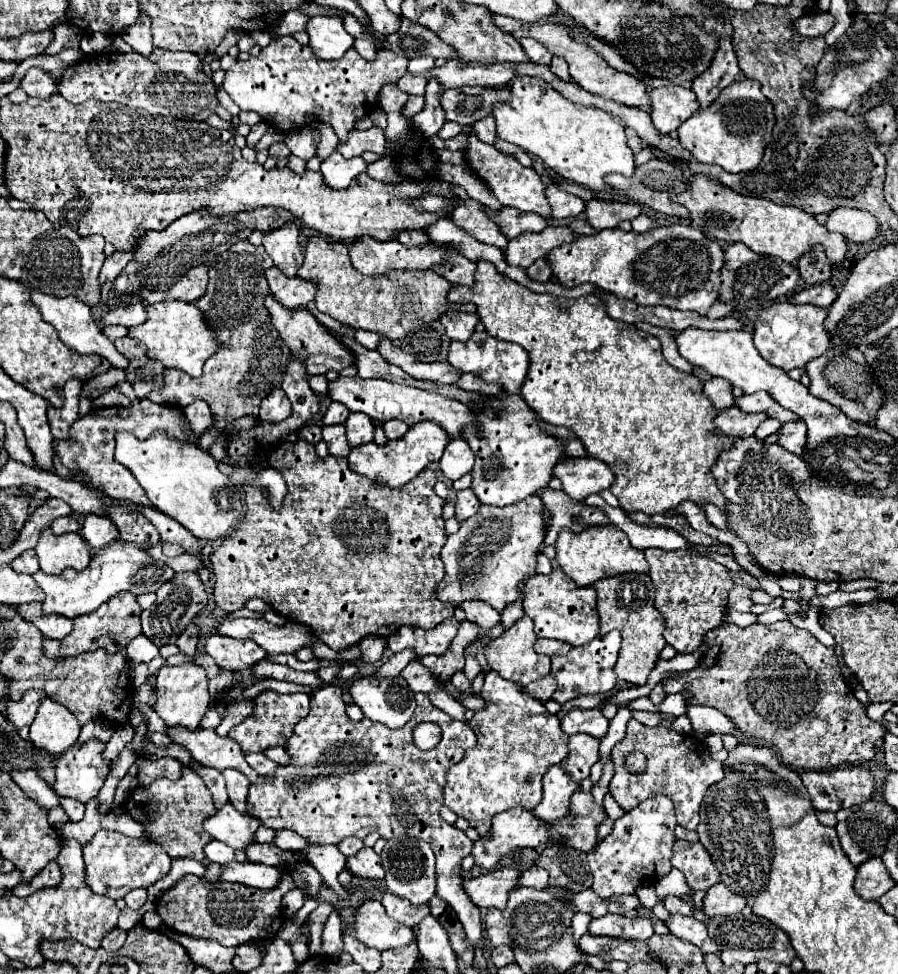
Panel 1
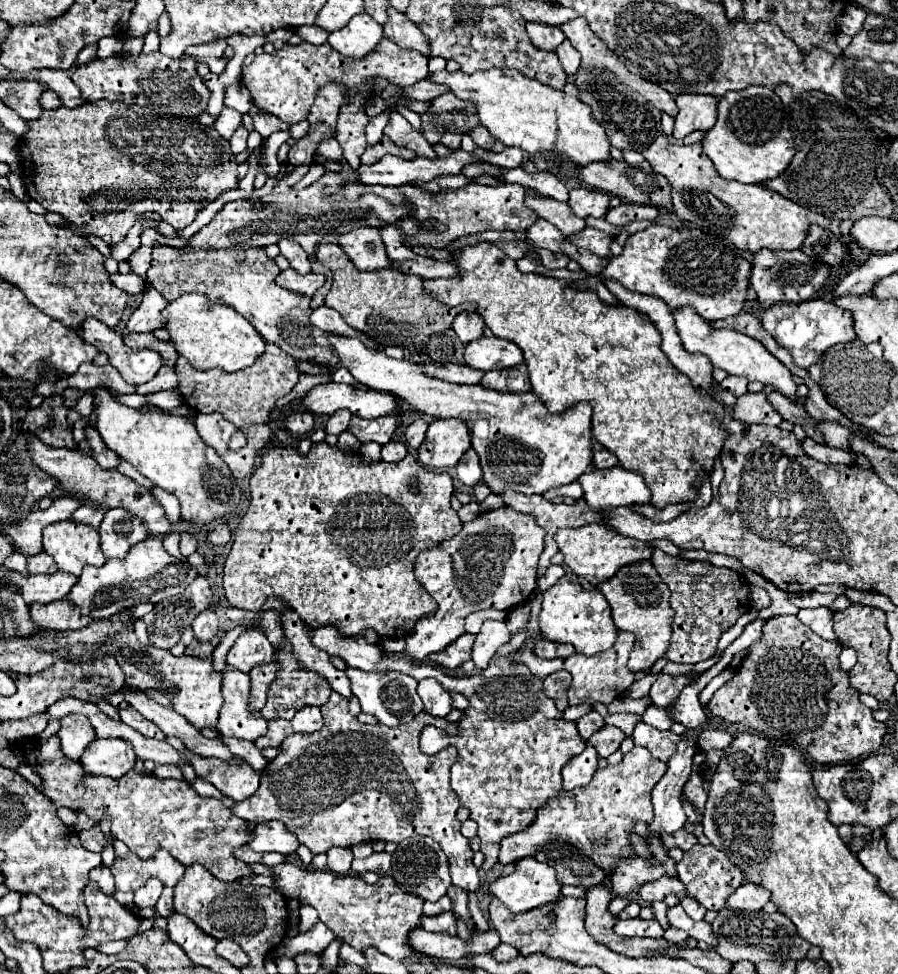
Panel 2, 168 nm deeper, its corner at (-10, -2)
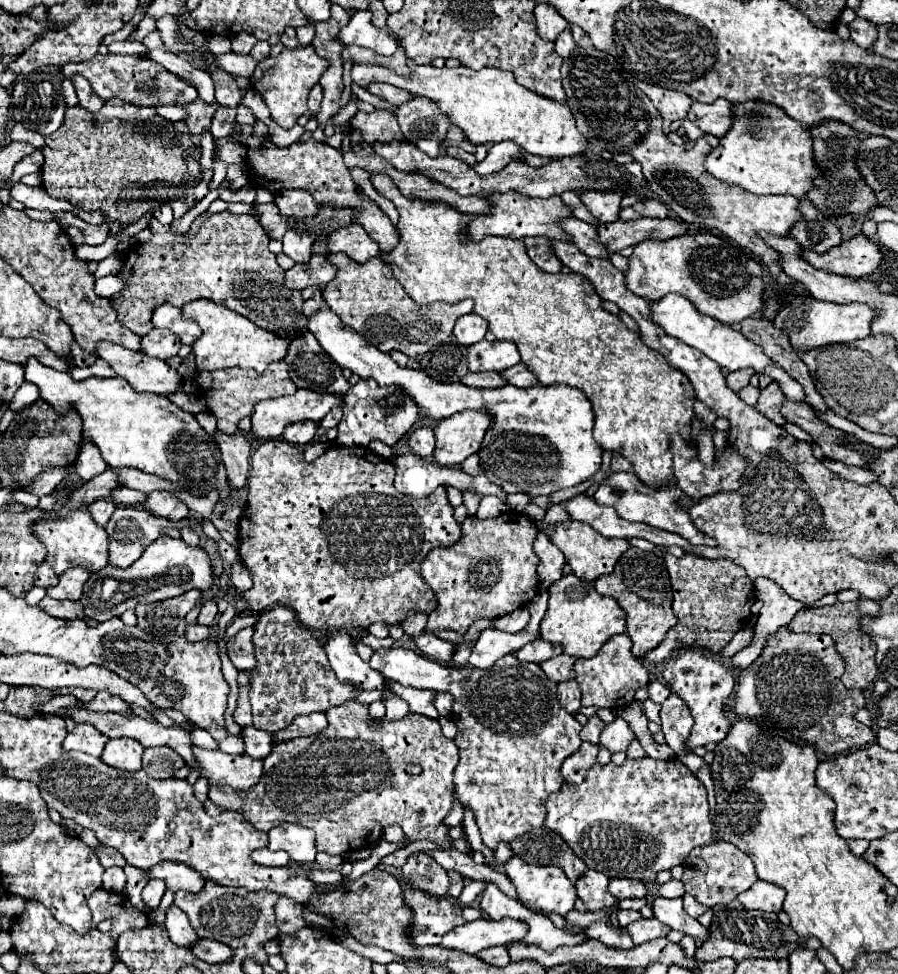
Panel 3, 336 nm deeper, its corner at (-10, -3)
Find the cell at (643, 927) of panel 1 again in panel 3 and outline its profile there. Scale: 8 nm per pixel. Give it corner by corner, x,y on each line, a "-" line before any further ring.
653,917
653,919
639,919
635,923
629,923
627,931
629,931
633,943
641,945
645,941
653,941
653,939
665,937
669,933
669,927

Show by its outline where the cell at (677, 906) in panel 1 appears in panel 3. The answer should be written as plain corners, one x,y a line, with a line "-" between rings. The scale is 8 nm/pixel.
683,895
683,901
685,901
685,911
691,915
691,917
701,917
705,911
707,911
707,907
703,907
703,905
699,905
695,899
693,899
693,895

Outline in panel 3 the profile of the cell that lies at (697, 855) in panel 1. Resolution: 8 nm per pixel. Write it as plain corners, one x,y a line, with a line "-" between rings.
711,843
693,849
689,853
689,859
685,859
683,867
685,873
681,881
685,885
685,891
691,893
697,899
697,903
709,909
715,905
727,905
757,881
753,861
747,855
743,855
743,851
739,851
735,845
729,843

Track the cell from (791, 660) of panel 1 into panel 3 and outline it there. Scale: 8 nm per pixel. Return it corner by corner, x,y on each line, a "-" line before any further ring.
787,627
771,633
763,653
737,675
731,713
759,723
791,743
815,747
825,757
873,743
875,731
855,719
855,713
865,707
863,691
849,691
841,683
845,661
835,649
829,635
795,633

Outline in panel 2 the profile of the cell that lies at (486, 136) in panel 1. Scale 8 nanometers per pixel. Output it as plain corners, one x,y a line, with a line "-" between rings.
477,126
475,130
469,130
467,132
471,138
473,138
473,142
479,146
479,148
483,148
483,150
491,150
491,146
493,146
493,142
495,142
495,138
489,138
489,132
487,130
481,130
481,126

